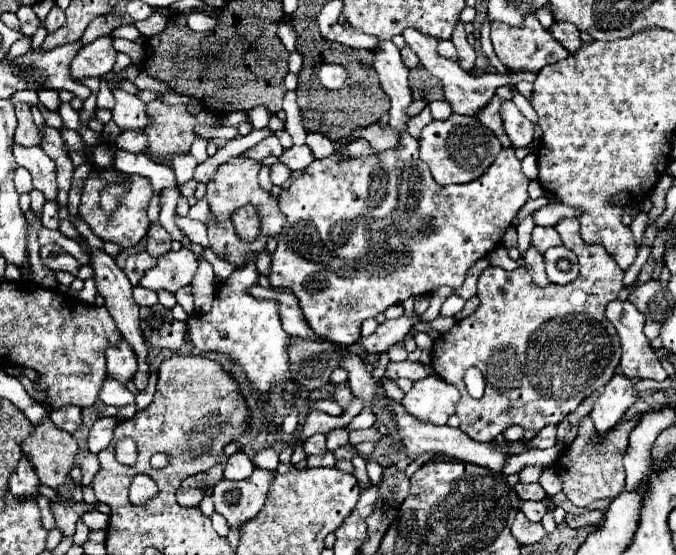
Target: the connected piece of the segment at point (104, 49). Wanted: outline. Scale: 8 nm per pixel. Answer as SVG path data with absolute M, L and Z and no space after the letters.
M110 36L96 38L74 56L70 64L70 76L74 78L74 82L80 82L84 78L100 78L112 70L116 54L118 52L112 48Z

